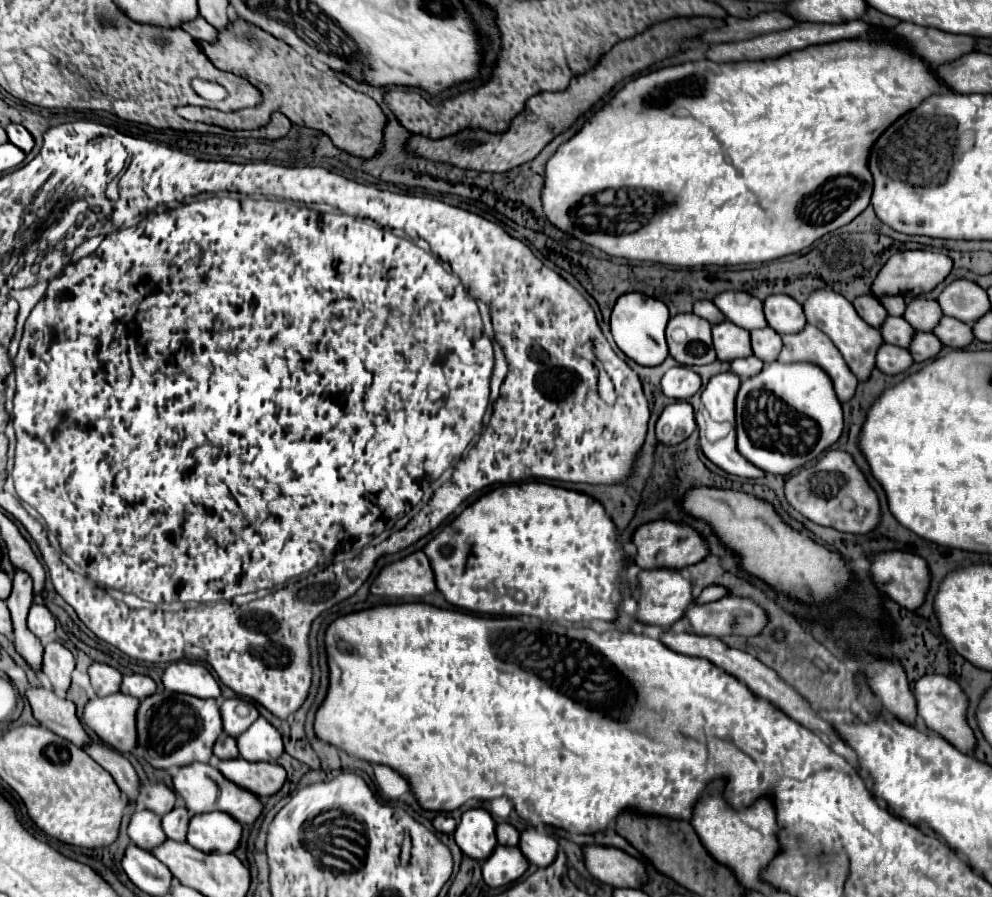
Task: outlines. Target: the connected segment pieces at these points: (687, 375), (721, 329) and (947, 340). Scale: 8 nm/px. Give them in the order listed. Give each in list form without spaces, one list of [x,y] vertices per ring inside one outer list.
[[[674,366],[670,368],[664,378],[662,378],[662,390],[668,398],[676,398],[676,400],[688,400],[690,396],[694,396],[702,386],[700,376],[686,368],[686,366]]]
[[[722,322],[712,328],[712,338],[714,338],[714,348],[718,354],[718,360],[730,362],[742,356],[750,356],[750,332],[732,324],[732,322]]]
[[[944,316],[940,320],[940,324],[936,326],[934,334],[950,348],[958,350],[958,348],[968,348],[970,342],[974,340],[974,332],[968,324],[956,320],[956,318],[950,318],[950,316]]]

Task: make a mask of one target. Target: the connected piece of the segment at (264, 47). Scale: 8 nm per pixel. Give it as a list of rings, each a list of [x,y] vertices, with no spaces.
[[[234,18],[230,28],[218,32],[218,42],[200,42],[200,48],[216,68],[242,76],[258,86],[262,92],[262,104],[230,114],[222,114],[220,110],[212,108],[184,106],[182,118],[214,124],[228,130],[256,130],[266,126],[274,112],[280,112],[298,126],[326,134],[336,148],[352,156],[372,158],[384,148],[384,126],[388,120],[382,108],[370,96],[352,90],[338,78],[308,64],[304,56],[300,56],[294,48],[274,38],[272,34],[254,28],[240,18]]]

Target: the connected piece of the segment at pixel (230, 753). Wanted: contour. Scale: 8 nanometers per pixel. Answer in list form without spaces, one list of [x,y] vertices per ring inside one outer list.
[[[222,734],[218,738],[218,742],[214,744],[214,754],[220,760],[230,760],[230,758],[238,758],[238,748],[236,748],[236,740],[232,736]]]

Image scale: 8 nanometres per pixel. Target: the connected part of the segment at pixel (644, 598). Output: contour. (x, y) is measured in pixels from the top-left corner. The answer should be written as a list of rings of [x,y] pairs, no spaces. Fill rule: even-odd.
[[[666,568],[638,572],[638,610],[636,610],[638,622],[654,626],[672,626],[682,618],[688,604],[692,604],[692,582],[684,578],[680,572]]]

